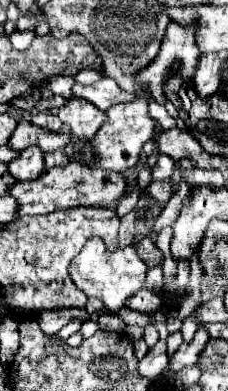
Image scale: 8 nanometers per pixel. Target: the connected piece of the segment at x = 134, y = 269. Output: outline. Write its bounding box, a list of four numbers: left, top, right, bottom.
[68,237,148,311]

